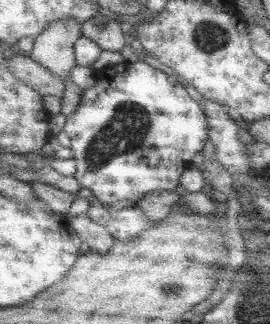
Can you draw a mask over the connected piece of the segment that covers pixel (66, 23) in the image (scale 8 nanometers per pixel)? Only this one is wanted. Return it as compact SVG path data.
M74 19L52 21L35 38L35 46L28 55L64 82L76 65L74 44L82 37L80 25Z

